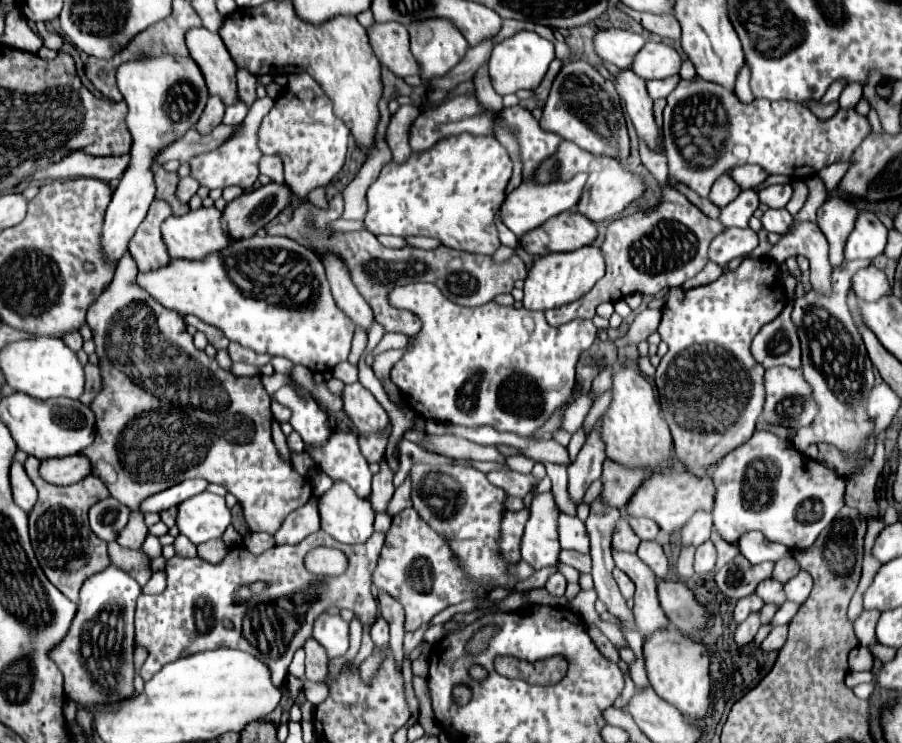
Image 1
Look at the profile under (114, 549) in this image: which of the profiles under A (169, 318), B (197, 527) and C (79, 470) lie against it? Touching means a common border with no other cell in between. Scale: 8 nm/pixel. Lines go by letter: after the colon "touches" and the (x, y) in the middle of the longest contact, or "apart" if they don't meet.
A: touches (126, 548)
B: apart
C: apart

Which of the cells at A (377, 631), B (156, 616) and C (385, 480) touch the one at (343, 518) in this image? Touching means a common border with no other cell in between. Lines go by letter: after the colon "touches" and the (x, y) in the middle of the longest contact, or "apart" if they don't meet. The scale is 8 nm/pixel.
A: apart
B: touches (344, 542)
C: touches (371, 505)

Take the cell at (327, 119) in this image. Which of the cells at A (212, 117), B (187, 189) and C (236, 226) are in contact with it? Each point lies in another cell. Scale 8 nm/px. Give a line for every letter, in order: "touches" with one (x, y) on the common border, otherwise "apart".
A: apart
B: apart
C: touches (290, 190)

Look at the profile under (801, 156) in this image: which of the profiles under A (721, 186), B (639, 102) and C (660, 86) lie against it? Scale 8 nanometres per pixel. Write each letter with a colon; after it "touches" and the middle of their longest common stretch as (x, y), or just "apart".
A: touches (715, 181)
B: touches (661, 139)
C: touches (674, 88)

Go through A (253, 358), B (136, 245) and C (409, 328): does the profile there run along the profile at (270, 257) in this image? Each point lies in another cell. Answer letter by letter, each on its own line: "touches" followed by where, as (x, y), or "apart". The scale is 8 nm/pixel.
A: touches (249, 348)
B: touches (156, 268)
C: touches (296, 240)

